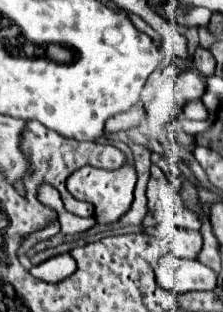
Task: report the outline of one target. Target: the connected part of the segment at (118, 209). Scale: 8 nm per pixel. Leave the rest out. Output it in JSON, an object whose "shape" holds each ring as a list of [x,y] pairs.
{"shape":[[[132,164],[122,166],[120,170],[108,172],[91,166],[84,166],[76,170],[67,180],[67,188],[74,197],[81,201],[90,202],[94,206],[94,217],[98,224],[109,225],[124,216],[134,200],[134,186],[136,186],[136,170]]]}

